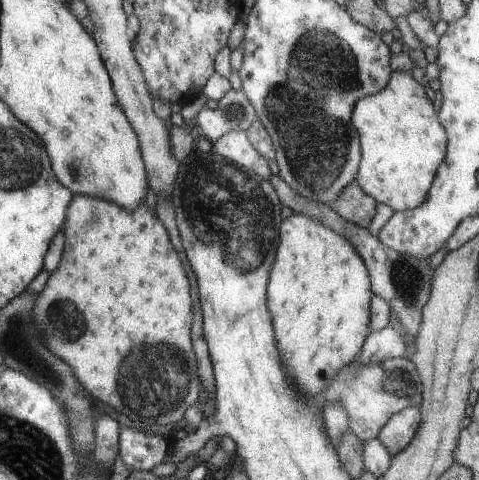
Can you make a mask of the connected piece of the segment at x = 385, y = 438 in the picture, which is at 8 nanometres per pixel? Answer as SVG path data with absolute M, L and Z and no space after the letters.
M407 406L404 410L396 412L390 420L380 429L378 440L384 448L394 456L402 452L416 434L420 426L421 412L419 406Z

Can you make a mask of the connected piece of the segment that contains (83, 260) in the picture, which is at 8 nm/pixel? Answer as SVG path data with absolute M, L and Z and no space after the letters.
M74 196L64 224L66 244L60 266L48 277L46 288L36 298L32 320L36 320L36 332L40 332L44 346L54 356L60 356L72 368L76 380L92 396L100 398L104 406L111 410L118 408L117 411L128 414L135 424L154 426L175 422L182 426L184 412L198 403L201 390L198 364L190 342L190 326L194 322L191 286L168 240L166 226L144 204L124 212L118 204L114 206L90 196Z

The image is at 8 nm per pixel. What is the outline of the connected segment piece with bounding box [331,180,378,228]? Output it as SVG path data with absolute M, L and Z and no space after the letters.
M352 180L340 196L332 202L332 210L337 212L344 220L368 228L376 214L378 202L369 194L366 194L357 180Z

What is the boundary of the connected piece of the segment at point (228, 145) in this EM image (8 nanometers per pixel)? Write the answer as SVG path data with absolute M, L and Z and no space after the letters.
M247 131L228 132L213 142L214 152L242 168L248 168L262 176L264 180L270 180L272 172L268 167L269 161L260 156L254 146L248 140Z

